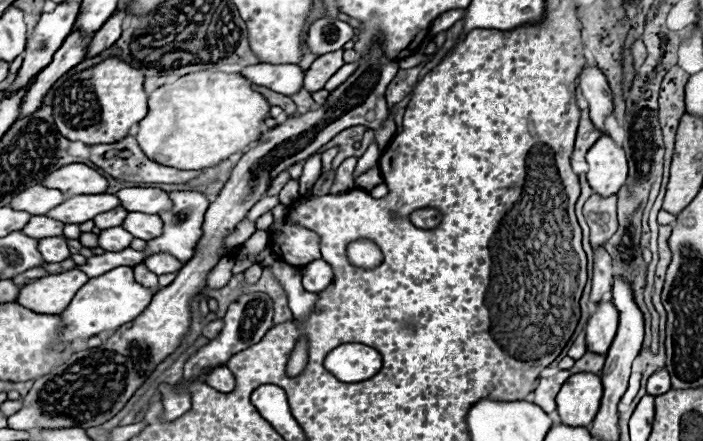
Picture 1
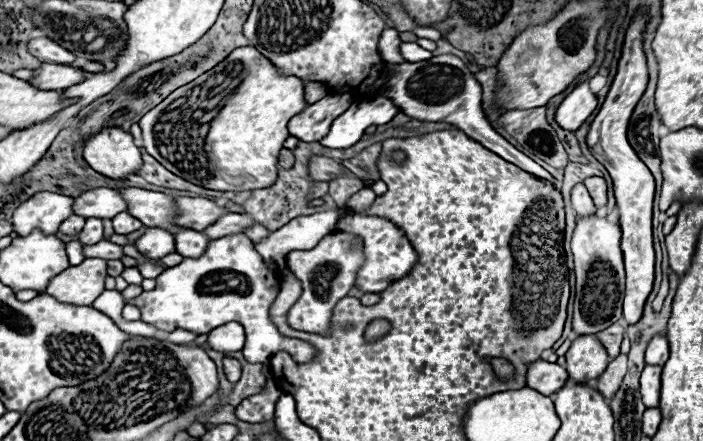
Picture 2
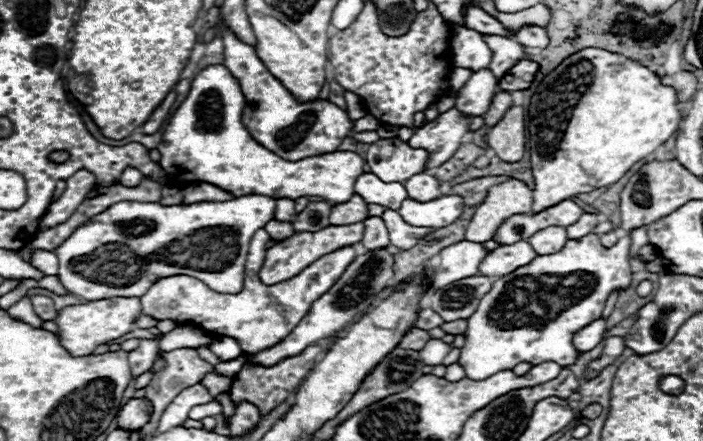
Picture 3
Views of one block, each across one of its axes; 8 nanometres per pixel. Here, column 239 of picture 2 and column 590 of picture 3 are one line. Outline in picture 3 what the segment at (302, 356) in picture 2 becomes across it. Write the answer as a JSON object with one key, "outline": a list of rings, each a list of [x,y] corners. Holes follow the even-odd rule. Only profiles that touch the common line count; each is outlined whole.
{"outline":[[[588,234],[580,240],[568,240],[560,252],[538,256],[534,264],[518,268],[518,272],[512,272],[510,276],[502,276],[500,280],[496,280],[494,288],[482,298],[478,312],[474,312],[474,316],[468,318],[466,344],[458,358],[458,364],[464,366],[466,376],[472,380],[482,380],[500,370],[510,370],[520,362],[542,364],[552,360],[560,366],[572,364],[580,356],[572,344],[574,332],[600,318],[610,292],[624,292],[632,284],[628,252],[630,234],[622,236],[618,244],[612,248],[604,248],[600,244],[598,234]]]}

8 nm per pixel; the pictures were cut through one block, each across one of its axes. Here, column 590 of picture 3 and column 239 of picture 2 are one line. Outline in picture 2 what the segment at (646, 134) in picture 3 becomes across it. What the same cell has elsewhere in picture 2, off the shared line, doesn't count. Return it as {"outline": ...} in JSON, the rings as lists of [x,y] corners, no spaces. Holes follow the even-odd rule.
{"outline":[[[242,46],[224,58],[216,68],[204,72],[190,84],[176,88],[156,108],[142,116],[140,128],[144,150],[172,174],[210,190],[242,192],[268,188],[276,180],[278,152],[282,142],[288,138],[286,124],[292,116],[296,116],[296,112],[302,112],[304,106],[304,82],[300,78],[280,76],[276,68],[272,68],[270,60],[264,60],[256,48]]]}

